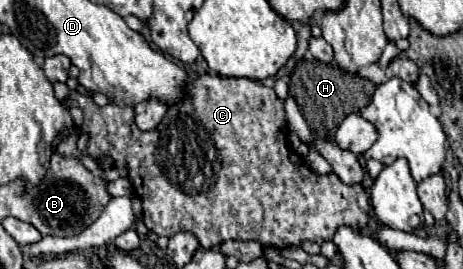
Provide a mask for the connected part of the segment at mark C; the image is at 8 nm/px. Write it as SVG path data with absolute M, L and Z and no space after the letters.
M201 76L197 78L191 86L189 86L189 96L181 102L181 104L173 104L169 106L163 122L159 124L157 130L151 130L151 132L141 132L135 124L135 118L133 118L133 108L131 106L117 106L117 104L107 104L107 106L97 106L89 96L83 96L79 94L77 90L73 90L73 94L69 94L69 98L63 100L63 106L79 106L83 110L83 126L81 130L89 134L89 156L91 158L101 158L101 156L111 156L115 160L117 166L127 166L129 168L129 180L133 184L133 190L135 194L141 198L143 202L143 220L145 220L145 226L149 230L153 230L155 234L159 236L175 236L177 232L191 232L195 234L195 238L199 240L199 244L203 248L213 248L217 246L219 242L223 240L255 240L259 242L261 246L265 248L277 248L277 250L283 250L283 248L289 248L289 246L301 246L301 242L305 240L311 240L311 242L317 242L317 244L323 244L325 240L331 240L333 234L337 232L337 228L341 226L349 226L353 230L363 230L369 222L369 210L371 210L371 204L369 204L369 198L367 198L367 192L363 192L363 186L361 184L343 184L335 174L325 174L325 176L319 176L319 174L311 174L311 168L299 158L299 190L295 186L295 178L297 178L297 154L287 146L287 120L285 120L285 110L283 110L283 100L277 98L275 90L273 88L267 88L263 84L259 84L257 80L249 80L249 78L221 78L221 76Z

